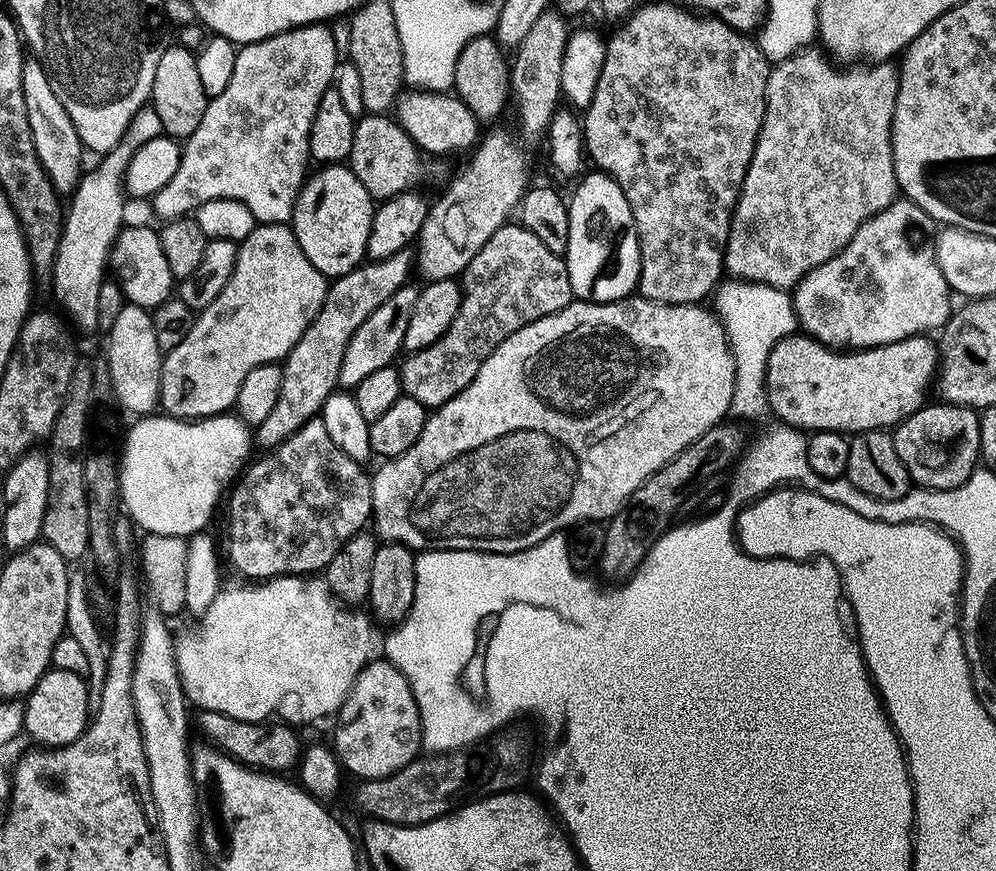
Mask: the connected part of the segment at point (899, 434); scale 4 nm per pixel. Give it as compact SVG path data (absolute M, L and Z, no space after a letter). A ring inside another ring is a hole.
M925 403L897 425L893 444L915 485L933 490L957 488L972 476L980 458L980 416L957 404L935 403Z

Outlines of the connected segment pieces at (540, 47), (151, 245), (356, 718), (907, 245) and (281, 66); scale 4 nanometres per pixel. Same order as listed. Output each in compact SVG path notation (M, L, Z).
M545 10L530 26L530 34L522 38L522 42L514 50L516 57L510 60L510 100L516 103L516 112L520 115L520 128L528 136L543 137L548 131L548 124L552 121L562 95L561 69L563 51L570 35L565 17L556 10Z
M144 224L137 228L122 227L112 244L110 272L123 292L123 299L129 304L153 310L173 295L174 277L155 227L147 228Z
M373 658L357 674L356 681L338 711L340 725L336 728L334 751L343 767L348 768L356 778L379 778L393 776L399 768L404 768L419 757L423 745L420 709L413 697L408 680L399 669L387 658Z
M897 198L869 216L840 252L807 272L791 293L799 331L833 350L863 350L893 344L907 336L928 334L931 328L943 329L954 311L953 293L936 264L933 249L915 248L907 236L911 228L929 227L929 224L926 213L907 198Z
M320 22L289 28L277 36L243 45L234 58L234 74L230 74L226 90L211 97L202 122L198 122L198 130L183 141L180 165L174 170L174 178L151 197L150 204L161 216L160 220L187 217L206 202L226 198L242 202L261 224L288 224L296 196L309 171L308 135L314 122L314 110L318 110L322 94L333 87L337 67L338 53L332 29Z

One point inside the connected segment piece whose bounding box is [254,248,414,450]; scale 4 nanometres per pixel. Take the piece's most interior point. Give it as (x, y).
(310, 372)

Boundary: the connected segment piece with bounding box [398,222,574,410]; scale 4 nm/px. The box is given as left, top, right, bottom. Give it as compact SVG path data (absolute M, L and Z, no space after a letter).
M519 222L504 224L464 268L458 314L454 322L450 322L450 330L446 330L446 334L442 334L438 342L426 346L426 350L411 353L407 357L408 361L402 366L399 365L403 395L422 402L426 409L439 408L453 396L457 396L472 381L485 358L503 340L510 338L510 334L517 332L523 324L546 318L562 310L567 304L571 304L573 299L565 257L559 252L551 252L535 234L530 234L530 230L523 228Z

